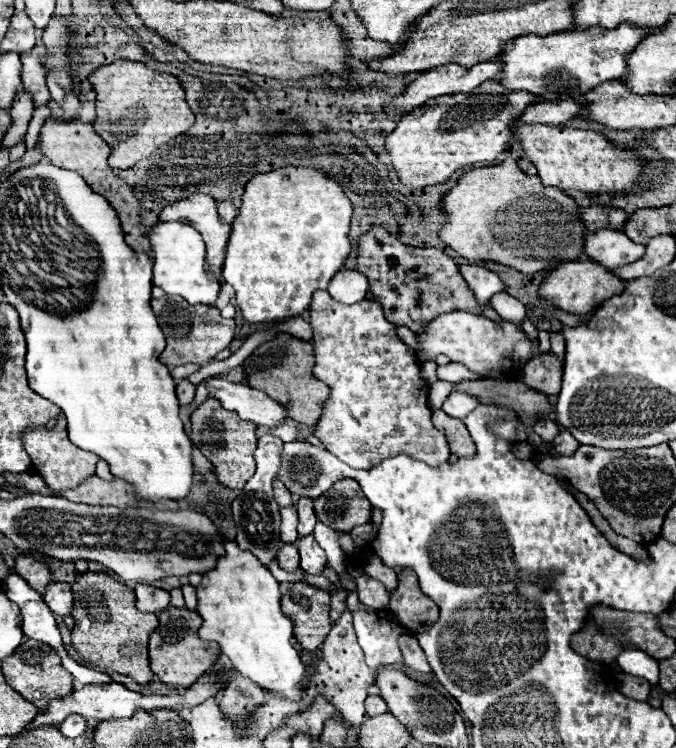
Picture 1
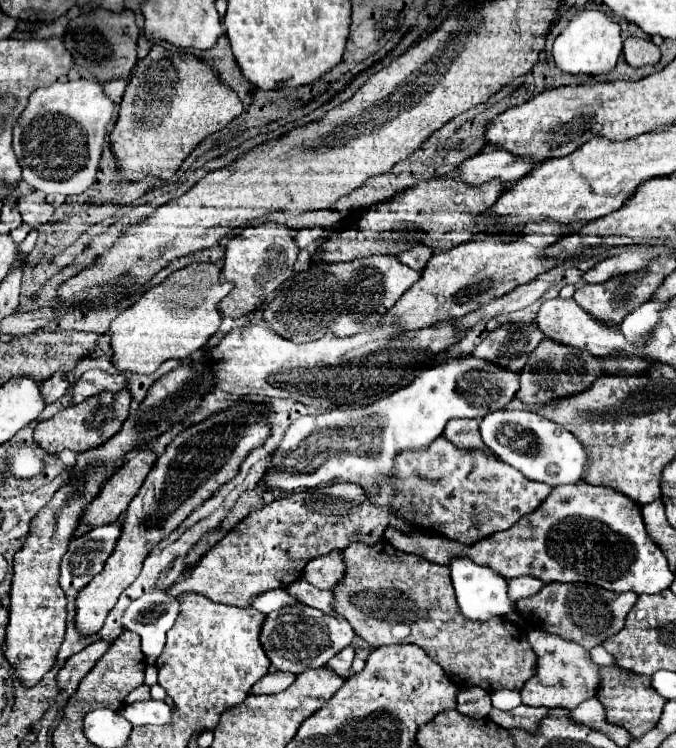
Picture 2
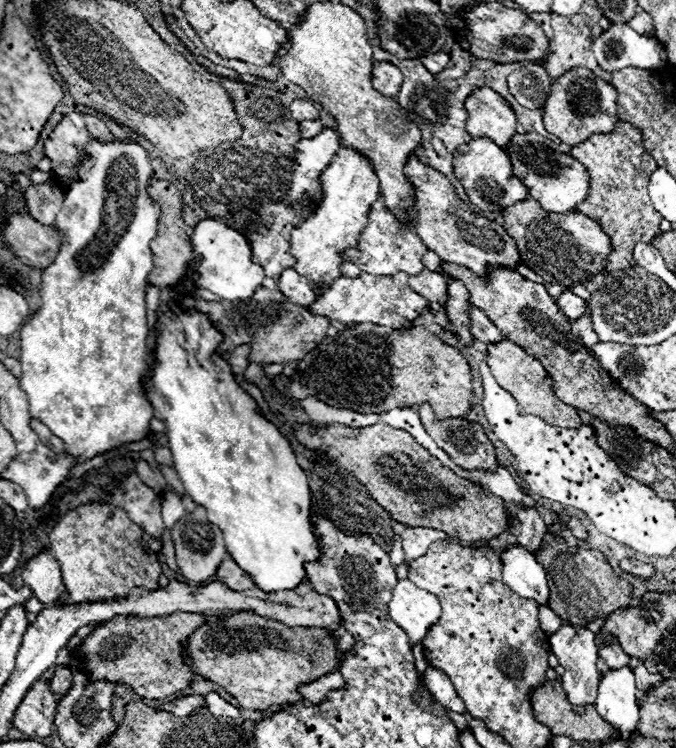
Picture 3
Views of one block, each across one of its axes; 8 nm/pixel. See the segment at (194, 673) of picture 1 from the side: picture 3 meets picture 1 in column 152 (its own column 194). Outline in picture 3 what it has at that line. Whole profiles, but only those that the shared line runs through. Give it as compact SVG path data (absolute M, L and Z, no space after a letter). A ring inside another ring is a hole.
M254 612L208 614L206 622L188 636L182 656L196 674L222 686L242 708L250 710L296 704L302 700L298 686L340 668L336 636L330 634L330 630L290 628ZM308 658L312 658L312 662Z

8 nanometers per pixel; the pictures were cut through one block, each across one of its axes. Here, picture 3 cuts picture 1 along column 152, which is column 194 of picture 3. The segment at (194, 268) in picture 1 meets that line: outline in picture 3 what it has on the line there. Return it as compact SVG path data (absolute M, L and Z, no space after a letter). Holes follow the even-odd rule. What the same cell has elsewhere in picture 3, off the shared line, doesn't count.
M206 218L198 222L192 228L190 242L194 254L202 258L202 262L196 266L196 276L192 278L198 288L206 288L224 300L246 300L262 284L264 270L258 264L250 262L250 254L252 254L250 244L240 232L228 228L226 222L214 218Z

